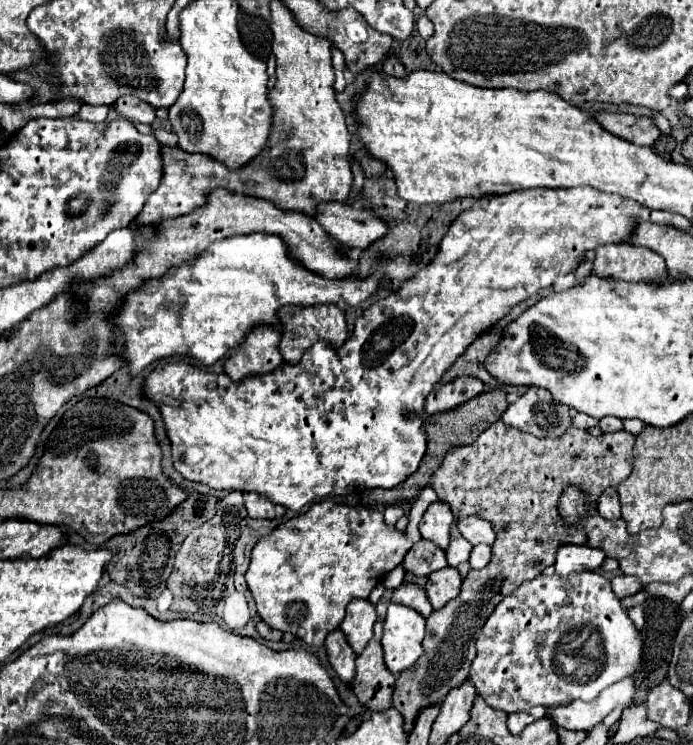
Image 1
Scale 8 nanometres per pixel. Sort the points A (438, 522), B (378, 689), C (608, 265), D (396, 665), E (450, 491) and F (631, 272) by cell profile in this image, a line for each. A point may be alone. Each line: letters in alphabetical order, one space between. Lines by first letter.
A
B
C F
D
E

